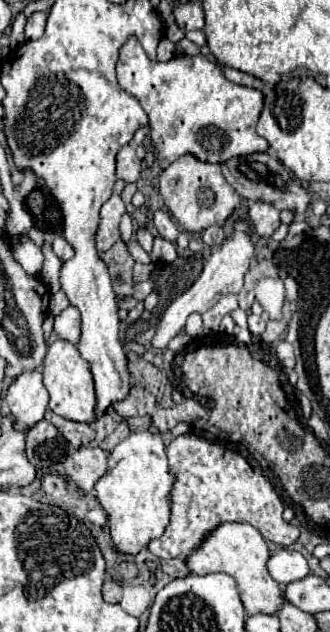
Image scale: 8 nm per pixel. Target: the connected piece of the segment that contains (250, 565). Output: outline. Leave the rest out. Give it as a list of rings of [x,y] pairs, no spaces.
[[[221,524],[201,544],[201,548],[187,558],[187,566],[193,574],[215,574],[225,572],[237,580],[241,602],[247,614],[277,614],[283,608],[283,588],[267,574],[267,558],[271,556],[269,546],[259,530],[251,524]]]

